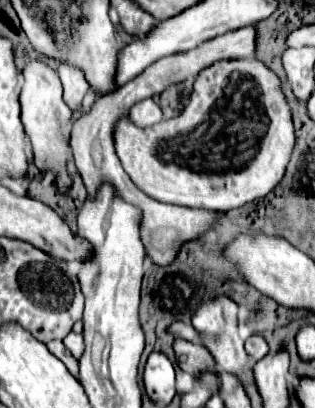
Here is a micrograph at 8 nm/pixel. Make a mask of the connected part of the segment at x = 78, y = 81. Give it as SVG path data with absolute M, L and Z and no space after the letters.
M58 64L58 74L64 86L64 100L70 110L74 112L74 108L82 108L82 96L88 92L88 82L84 80L82 70L68 64Z

